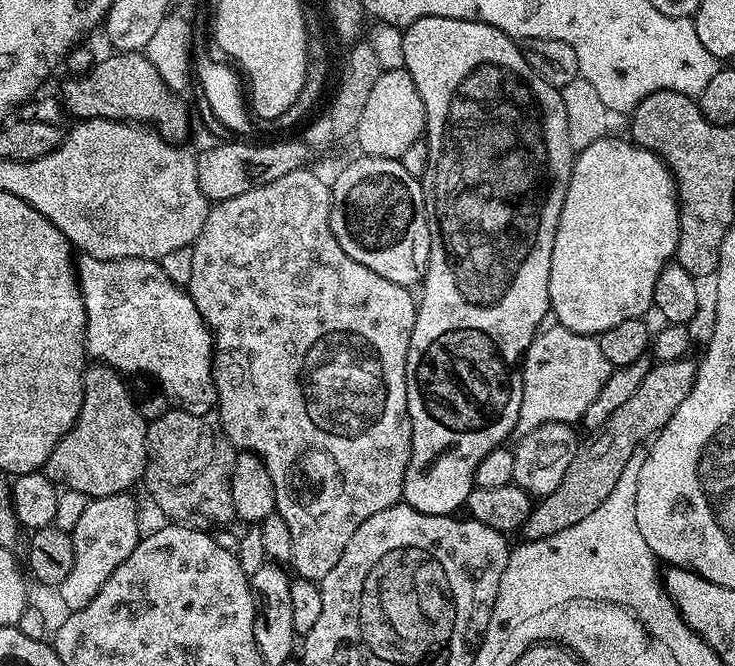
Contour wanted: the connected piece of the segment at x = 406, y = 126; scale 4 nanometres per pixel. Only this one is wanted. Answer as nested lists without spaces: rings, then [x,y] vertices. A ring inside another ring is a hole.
[[[405,68],[383,70],[378,82],[374,82],[370,96],[366,101],[364,119],[355,143],[365,156],[381,156],[395,160],[406,153],[406,150],[425,135],[424,103],[414,86],[414,78]]]

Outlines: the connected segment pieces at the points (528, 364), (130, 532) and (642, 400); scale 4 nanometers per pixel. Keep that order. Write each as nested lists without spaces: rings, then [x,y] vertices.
[[[553,326],[547,332],[538,332],[524,354],[522,406],[516,432],[524,435],[546,422],[575,425],[583,417],[586,406],[598,398],[602,386],[614,371],[596,336],[578,334],[569,328]]]
[[[128,492],[113,496],[97,496],[89,499],[79,512],[78,522],[71,525],[70,535],[74,542],[74,567],[70,574],[58,585],[60,600],[68,612],[77,612],[90,602],[106,586],[106,578],[122,566],[142,538],[140,516],[136,513],[136,500]]]
[[[692,358],[653,363],[650,374],[642,378],[642,386],[630,394],[629,400],[618,406],[608,421],[589,435],[592,436],[589,440],[581,439],[577,443],[574,458],[570,458],[570,466],[566,466],[562,482],[558,482],[558,490],[543,497],[524,523],[523,539],[545,540],[550,538],[550,534],[558,534],[558,530],[566,530],[566,526],[574,526],[593,510],[598,510],[598,506],[602,506],[602,502],[606,502],[606,497],[614,491],[622,469],[626,467],[626,462],[630,462],[630,454],[641,447],[640,440],[651,441],[666,426],[666,422],[670,422],[674,410],[686,402],[686,394],[690,394],[696,381],[697,367],[697,361],[692,361]]]

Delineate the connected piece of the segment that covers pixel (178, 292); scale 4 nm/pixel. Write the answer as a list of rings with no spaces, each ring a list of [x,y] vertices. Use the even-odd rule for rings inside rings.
[[[81,255],[78,260],[78,279],[80,281],[80,293],[84,299],[84,309],[86,310],[86,334],[84,342],[86,352],[93,361],[103,362],[116,369],[121,374],[128,372],[145,372],[148,376],[153,376],[160,383],[159,391],[171,400],[173,405],[184,410],[204,410],[207,406],[215,405],[216,384],[212,380],[212,330],[208,323],[198,314],[198,306],[194,306],[192,296],[181,285],[170,282],[162,270],[159,262],[154,260],[139,260],[138,258],[126,258],[125,260],[96,260],[93,256]]]

